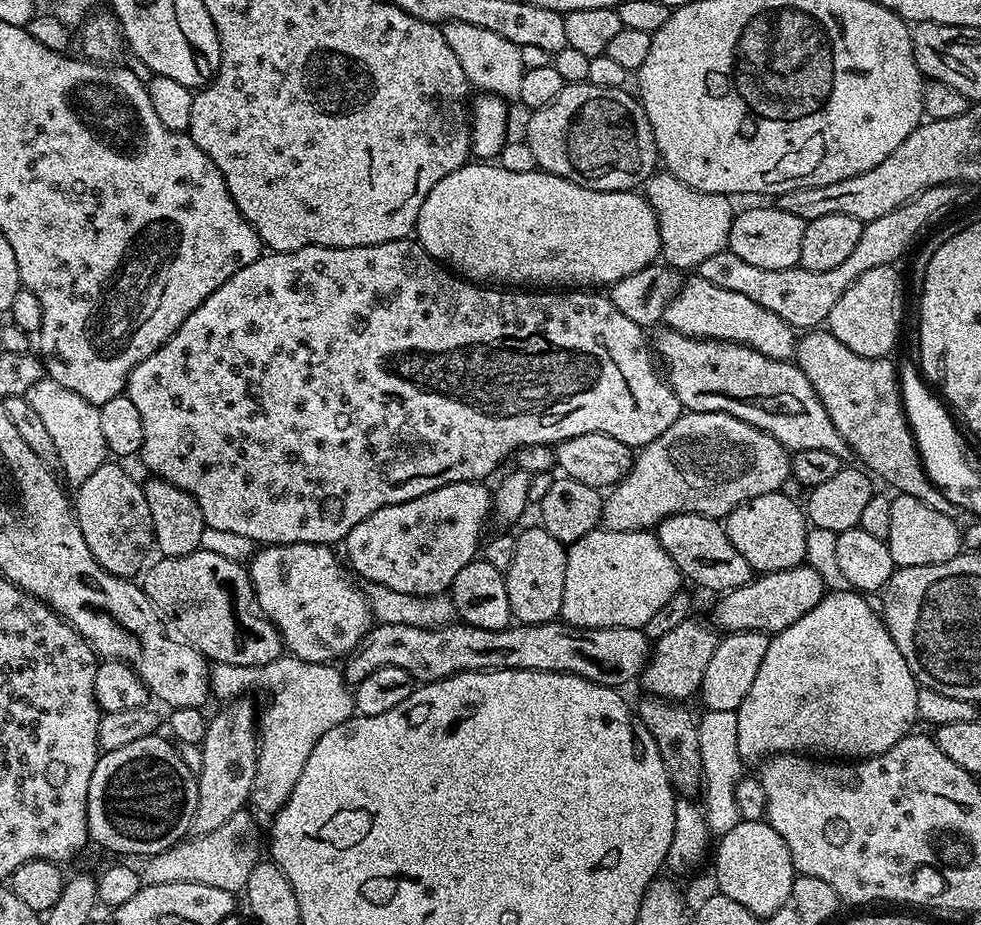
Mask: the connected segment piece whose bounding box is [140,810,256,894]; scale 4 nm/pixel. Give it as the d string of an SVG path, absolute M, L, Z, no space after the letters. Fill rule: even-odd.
M249 811L234 814L229 822L224 822L217 830L206 835L186 838L174 847L149 857L141 869L141 881L150 885L162 882L202 882L220 890L238 894L249 880L250 870L256 863L256 846L252 842L254 822Z

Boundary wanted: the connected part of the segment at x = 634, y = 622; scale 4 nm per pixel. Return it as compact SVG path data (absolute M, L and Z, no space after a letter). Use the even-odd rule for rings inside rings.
M597 526L590 534L586 534L582 538L578 538L573 544L567 545L566 551L568 554L566 558L566 586L562 594L559 619L575 628L617 628L618 626L643 628L644 624L650 622L650 618L664 603L670 602L670 598L675 592L681 591L682 573L678 570L678 566L674 566L674 558L670 558L670 554L666 554L666 550L660 545L660 540L651 531L619 532L618 530Z

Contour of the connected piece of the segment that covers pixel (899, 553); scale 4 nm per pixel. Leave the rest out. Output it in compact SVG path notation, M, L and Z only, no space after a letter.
M896 494L891 497L891 501L890 532L886 543L890 558L897 568L934 566L938 562L950 562L950 558L961 555L962 528L957 521L913 496Z

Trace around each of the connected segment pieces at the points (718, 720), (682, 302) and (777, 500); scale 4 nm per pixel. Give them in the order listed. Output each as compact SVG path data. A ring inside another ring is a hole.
M730 710L705 711L696 725L698 750L701 752L702 811L712 834L723 834L741 821L738 802L734 802L734 786L742 775L742 761L738 754L738 718Z
M699 274L683 281L678 294L668 303L664 311L663 323L671 331L681 332L699 340L729 340L766 354L775 360L791 361L796 355L797 329L792 328L774 310L758 306L743 294L734 294L734 290L722 290L714 282L706 282Z
M781 490L762 494L742 502L729 516L723 517L722 523L730 542L734 542L734 550L738 550L757 573L798 568L805 563L810 521L805 509L801 505L799 508L786 493Z

